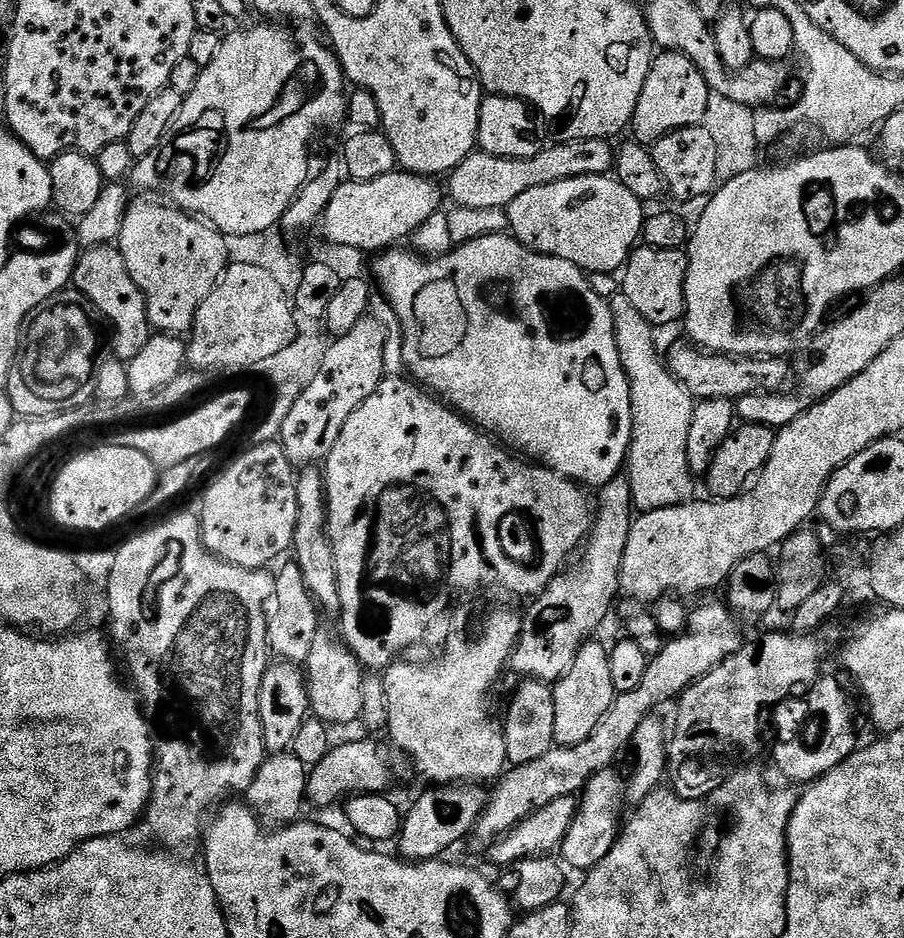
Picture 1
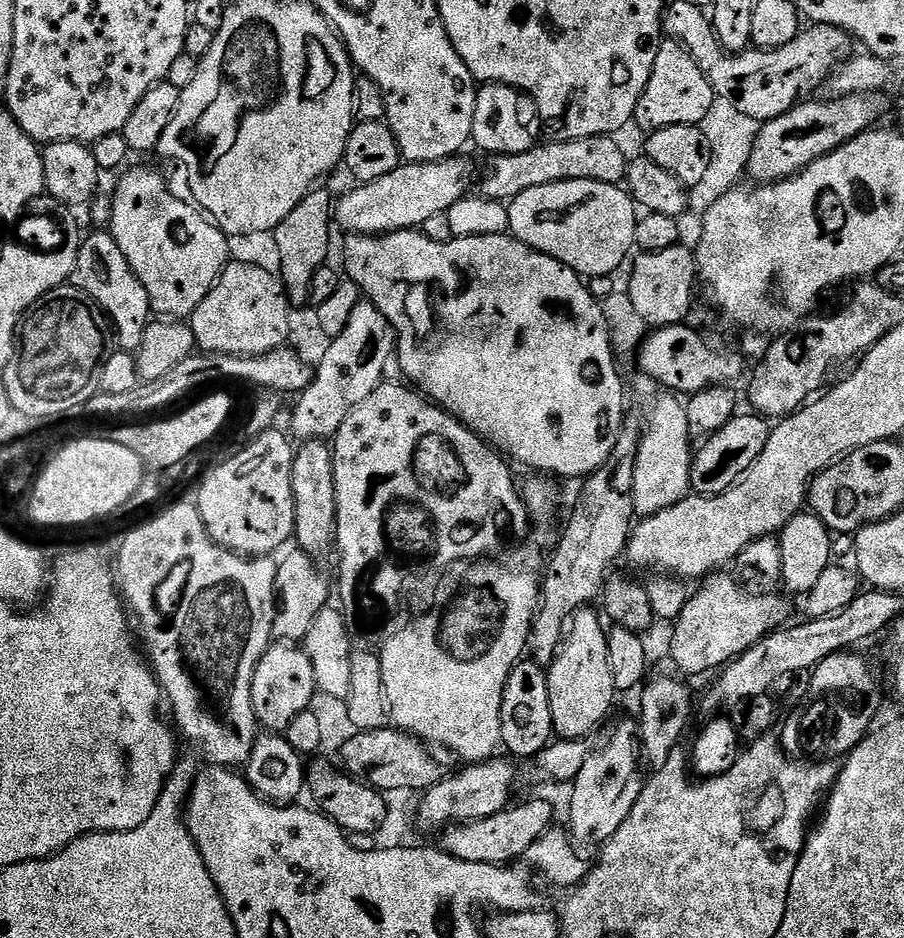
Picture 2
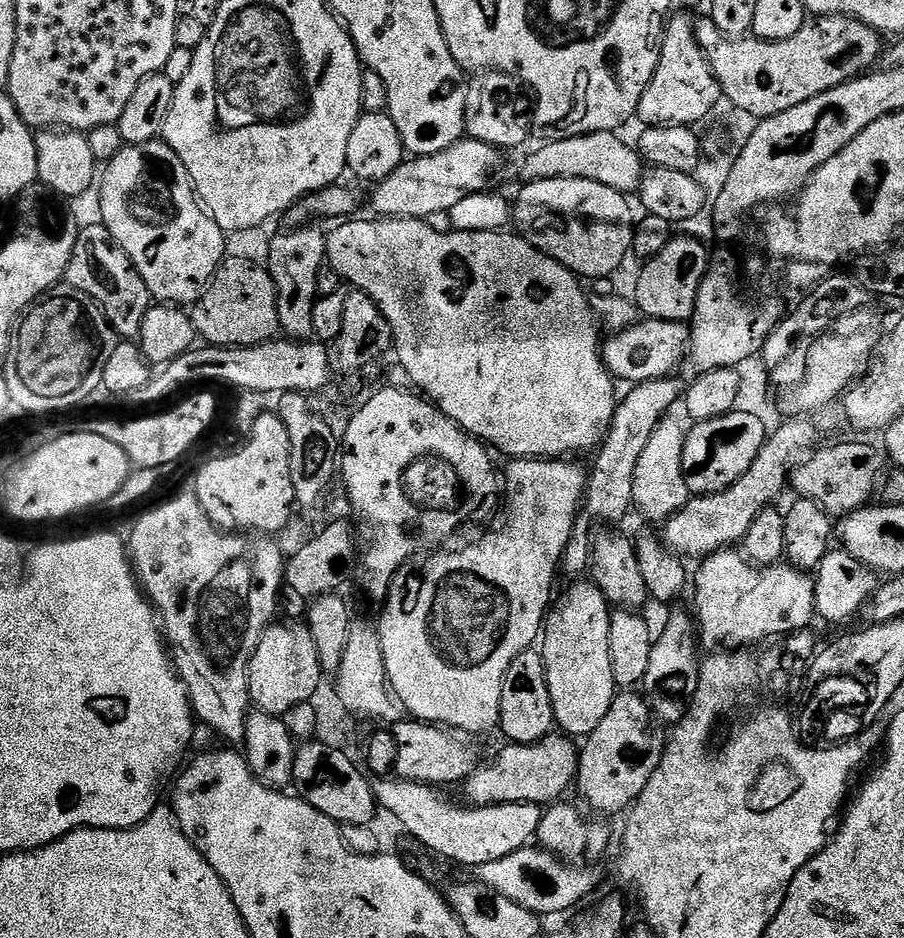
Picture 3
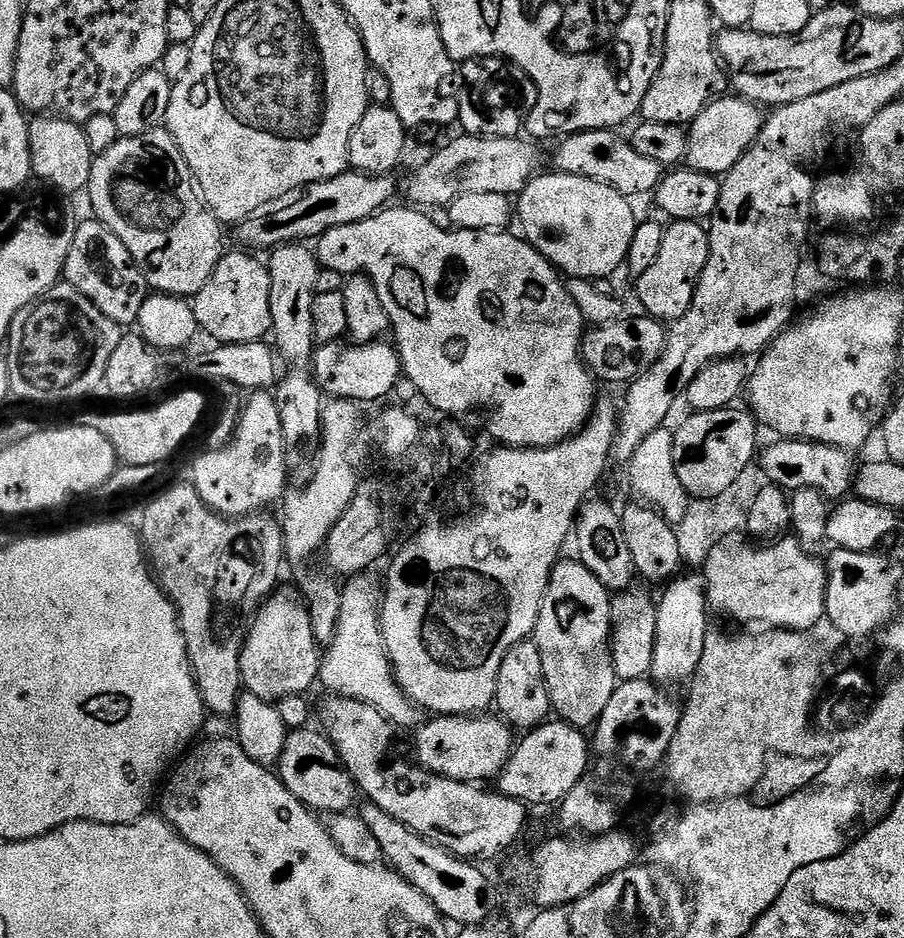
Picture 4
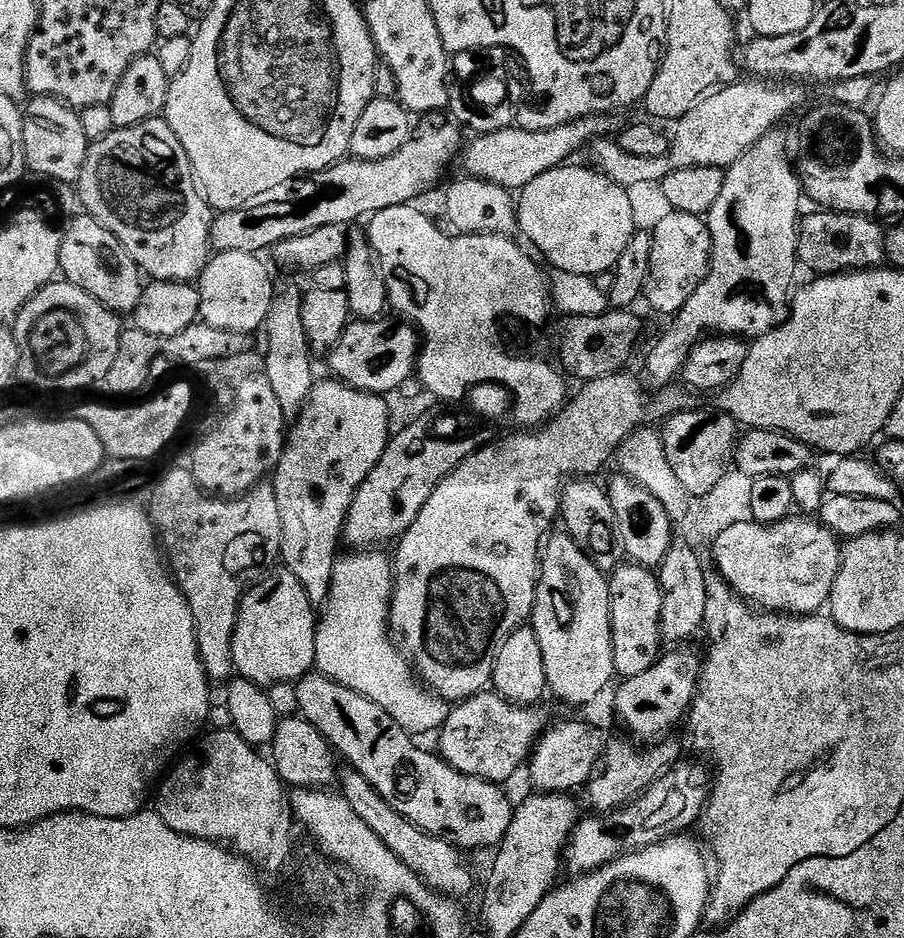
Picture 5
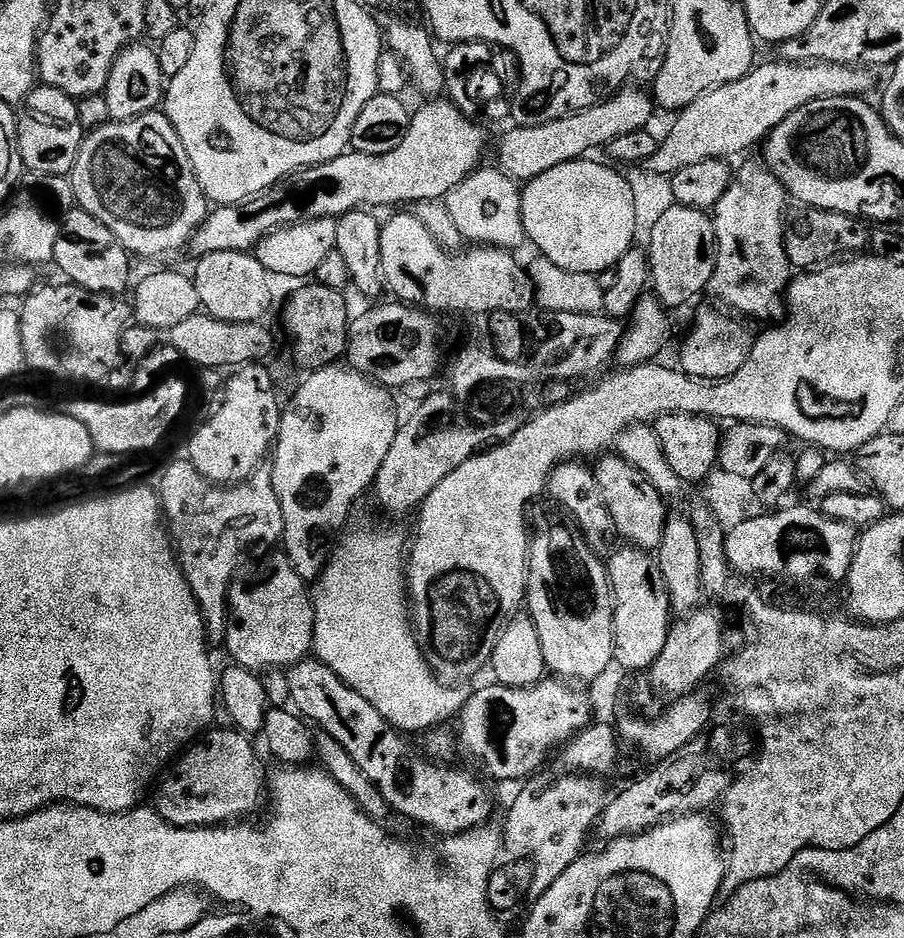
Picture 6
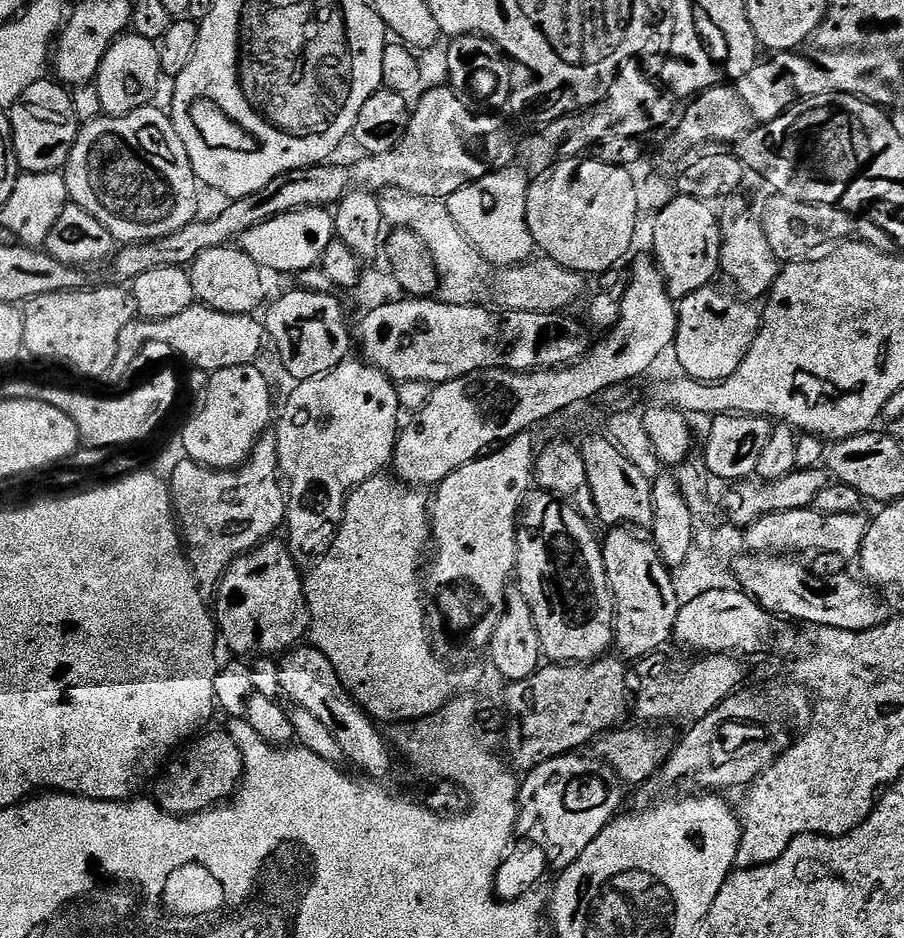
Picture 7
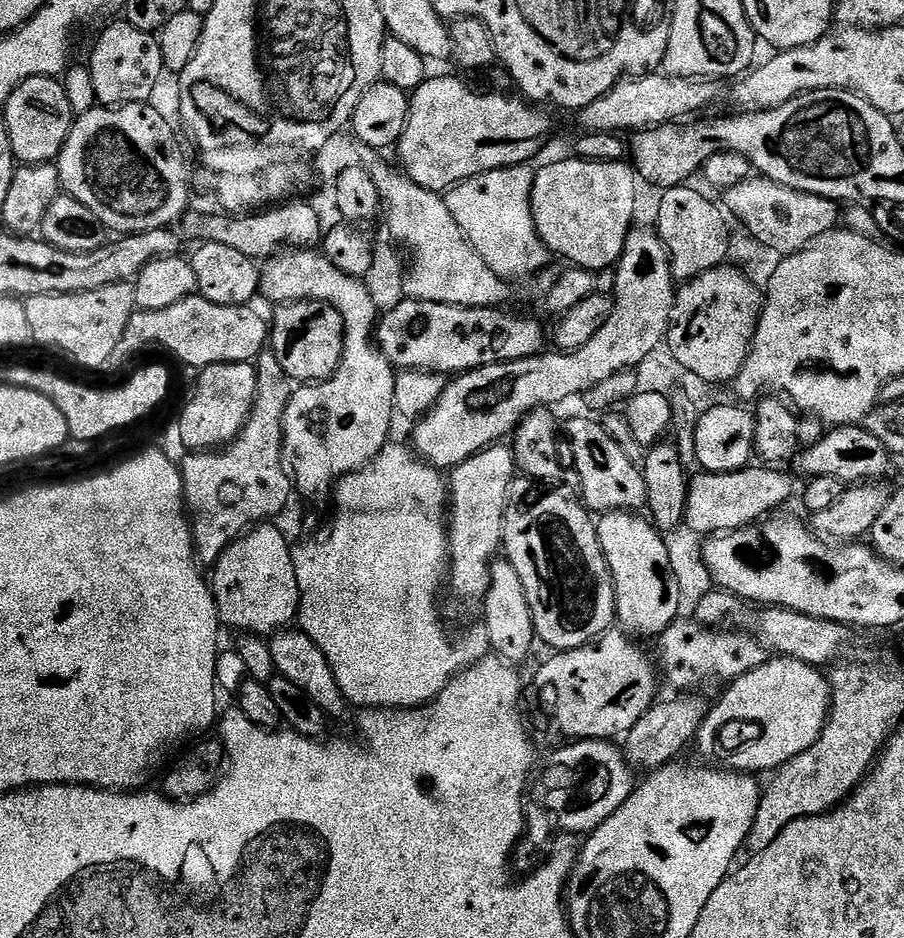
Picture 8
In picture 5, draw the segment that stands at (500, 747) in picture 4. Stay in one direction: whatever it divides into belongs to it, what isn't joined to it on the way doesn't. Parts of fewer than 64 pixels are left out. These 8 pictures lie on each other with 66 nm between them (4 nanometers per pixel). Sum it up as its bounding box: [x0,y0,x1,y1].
[438,690,550,785]

